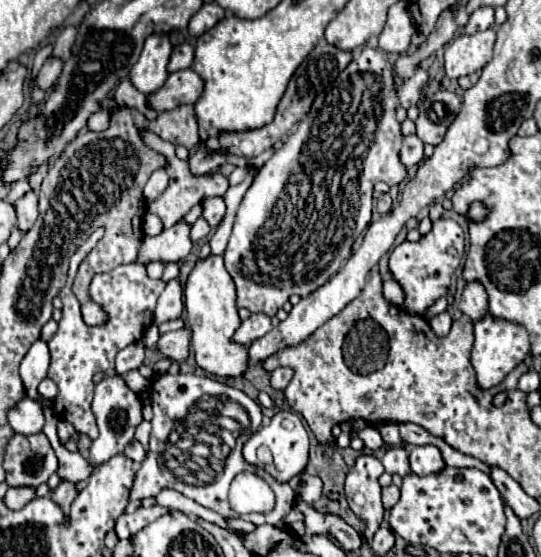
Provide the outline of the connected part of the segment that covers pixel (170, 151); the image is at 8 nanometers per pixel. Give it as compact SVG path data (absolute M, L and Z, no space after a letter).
M144 131L144 133L142 133L142 141L144 141L150 149L154 149L156 153L162 153L162 155L166 157L166 171L168 171L168 177L170 177L168 187L160 193L160 197L158 197L156 201L152 201L152 203L148 205L148 211L160 217L164 229L168 229L168 227L172 227L174 223L178 223L198 201L202 201L202 197L224 197L224 193L226 193L226 189L228 189L228 179L226 179L222 173L194 177L194 175L190 173L186 161L182 161L182 159L176 157L172 143L160 139L160 137L158 137L156 133L152 133L152 131Z

